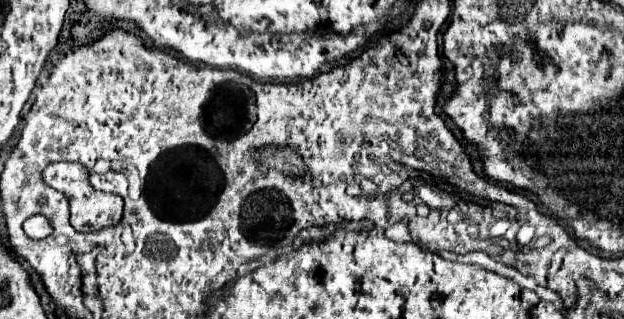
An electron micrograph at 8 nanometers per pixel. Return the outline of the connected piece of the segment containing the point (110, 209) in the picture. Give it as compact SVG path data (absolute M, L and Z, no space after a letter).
M54 162L48 164L42 172L44 184L62 190L68 196L70 204L70 223L76 232L92 232L100 230L106 226L118 224L124 212L124 202L116 194L106 194L106 192L96 192L89 183L89 172L79 163Z

